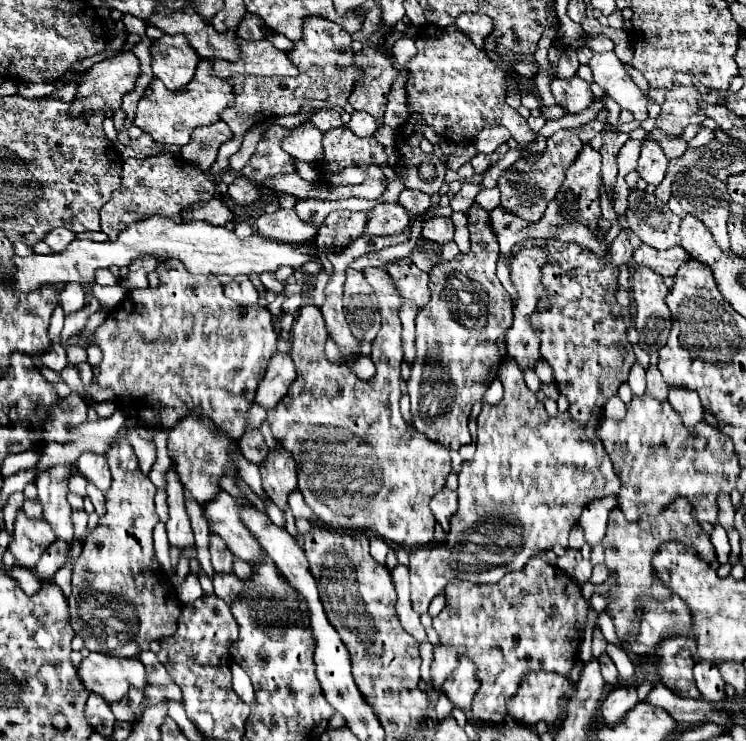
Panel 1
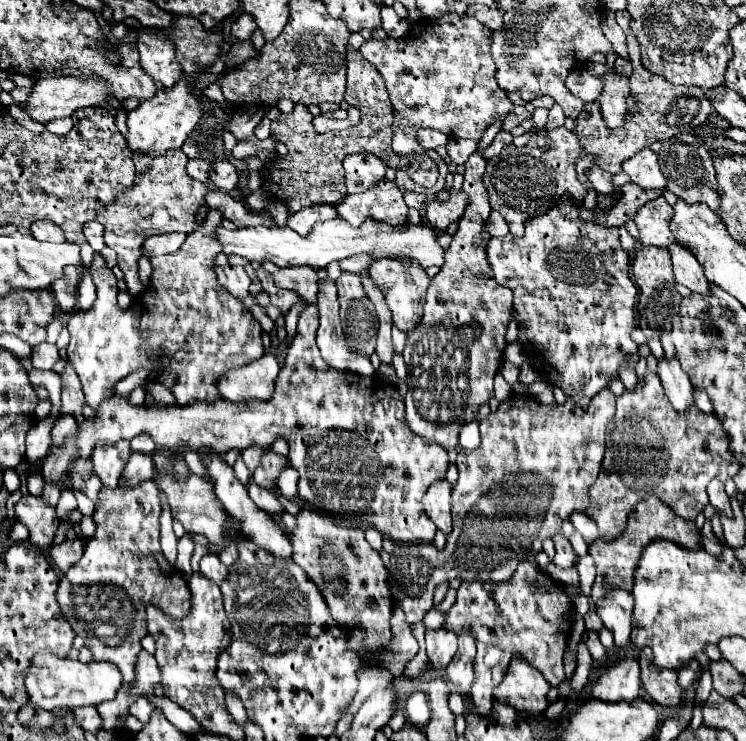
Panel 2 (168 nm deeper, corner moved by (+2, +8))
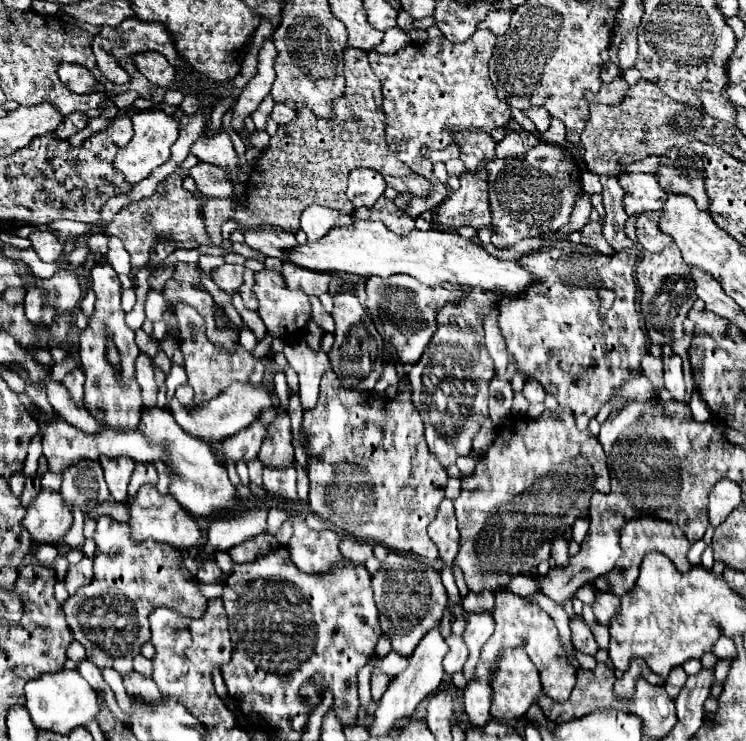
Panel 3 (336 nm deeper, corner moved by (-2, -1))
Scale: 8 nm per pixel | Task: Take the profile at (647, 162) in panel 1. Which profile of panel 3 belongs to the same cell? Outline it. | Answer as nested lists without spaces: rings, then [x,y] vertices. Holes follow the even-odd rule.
[[[625,172],[619,178],[619,184],[625,188],[625,212],[629,216],[643,214],[649,210],[661,210],[661,204],[665,204],[665,190],[659,186],[655,174],[643,174],[643,172]]]

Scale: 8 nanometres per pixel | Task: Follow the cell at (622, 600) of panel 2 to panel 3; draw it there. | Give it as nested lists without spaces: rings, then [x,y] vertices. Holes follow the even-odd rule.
[[[599,592],[599,594],[597,594],[597,600],[593,604],[593,612],[595,612],[599,624],[609,626],[609,620],[613,618],[613,614],[619,608],[619,596],[615,596],[611,592]]]

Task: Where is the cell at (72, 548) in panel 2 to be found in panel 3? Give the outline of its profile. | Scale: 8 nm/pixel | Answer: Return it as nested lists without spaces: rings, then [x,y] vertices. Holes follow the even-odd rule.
[[[85,556],[79,564],[69,566],[69,572],[65,576],[65,586],[67,586],[69,594],[73,594],[79,586],[89,584],[91,578],[93,578],[93,560]]]

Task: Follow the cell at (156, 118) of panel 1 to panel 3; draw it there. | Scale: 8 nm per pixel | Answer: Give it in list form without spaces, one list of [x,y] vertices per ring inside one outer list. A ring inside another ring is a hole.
[[[153,108],[153,110],[145,110],[145,112],[135,112],[131,116],[133,120],[133,130],[135,136],[131,138],[131,142],[119,150],[119,154],[115,156],[115,168],[119,172],[123,172],[125,180],[129,180],[131,184],[137,184],[139,180],[147,178],[157,166],[165,164],[171,156],[171,146],[175,144],[175,140],[179,138],[179,126],[181,122],[175,116],[167,116],[163,110]]]

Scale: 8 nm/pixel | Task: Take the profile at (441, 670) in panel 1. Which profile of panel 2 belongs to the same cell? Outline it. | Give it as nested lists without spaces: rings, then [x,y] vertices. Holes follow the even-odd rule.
[[[449,629],[427,631],[427,655],[433,669],[445,669],[457,651],[457,635]]]

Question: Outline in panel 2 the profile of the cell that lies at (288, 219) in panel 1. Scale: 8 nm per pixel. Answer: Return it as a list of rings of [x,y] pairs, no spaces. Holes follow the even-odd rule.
[[[313,205],[313,207],[301,209],[297,215],[291,215],[291,217],[287,219],[287,225],[289,225],[293,231],[297,231],[299,235],[307,235],[307,233],[313,229],[315,223],[323,221],[321,215],[323,215],[323,213],[321,213],[321,205]]]

